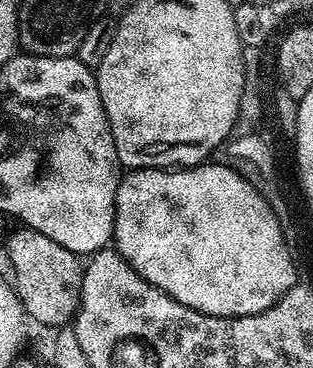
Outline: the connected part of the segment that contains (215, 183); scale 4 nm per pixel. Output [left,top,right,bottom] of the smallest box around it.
[114,163,297,317]

